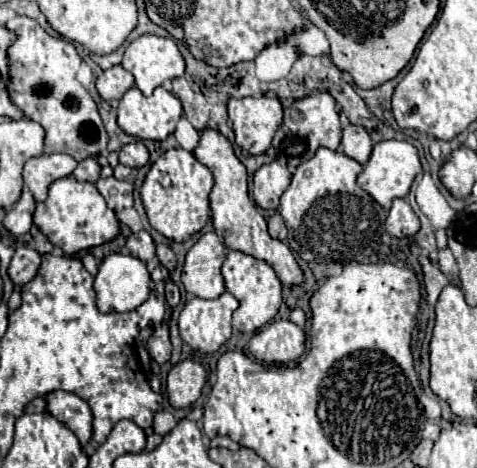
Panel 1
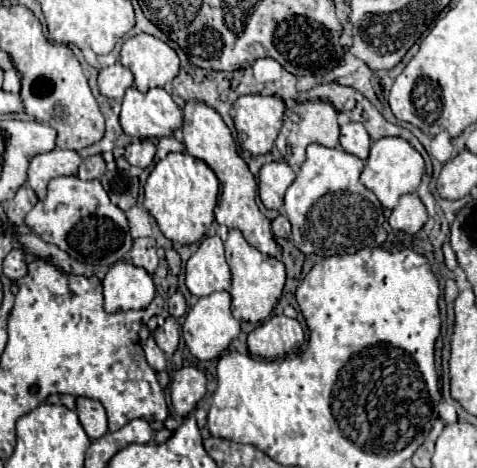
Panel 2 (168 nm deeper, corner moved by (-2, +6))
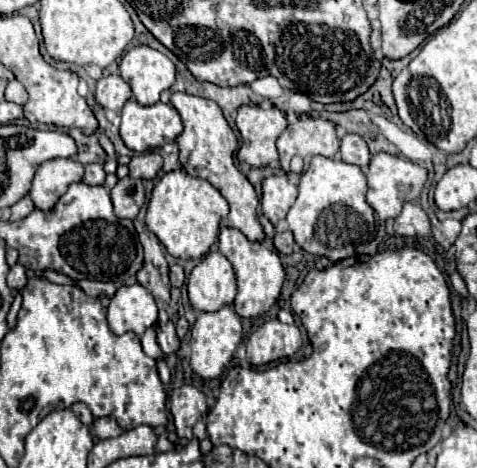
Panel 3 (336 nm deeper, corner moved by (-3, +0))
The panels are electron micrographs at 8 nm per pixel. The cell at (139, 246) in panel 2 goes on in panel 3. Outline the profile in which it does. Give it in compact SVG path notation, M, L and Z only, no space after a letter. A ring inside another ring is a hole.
M144 262L144 268L138 272L138 282L156 298L162 302L170 302L170 292L168 288L164 288L164 284L160 282L160 272L154 264Z

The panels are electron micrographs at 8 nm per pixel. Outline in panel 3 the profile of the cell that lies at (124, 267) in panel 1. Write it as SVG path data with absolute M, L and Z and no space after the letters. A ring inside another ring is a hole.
M140 284L122 286L108 306L108 324L114 334L144 334L158 320L154 296Z

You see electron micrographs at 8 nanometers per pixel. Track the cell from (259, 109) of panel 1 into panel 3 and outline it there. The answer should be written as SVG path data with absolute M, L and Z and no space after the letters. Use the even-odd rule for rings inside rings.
M240 106L236 126L242 134L238 150L240 162L248 162L252 168L262 168L278 160L276 140L286 130L286 118L278 108Z

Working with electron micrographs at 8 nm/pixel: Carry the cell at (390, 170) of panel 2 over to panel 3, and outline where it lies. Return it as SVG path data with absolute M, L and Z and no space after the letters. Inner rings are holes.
M386 152L372 156L368 170L368 194L366 200L374 208L380 220L396 218L406 202L418 200L422 188L426 184L426 168L400 156L390 156Z

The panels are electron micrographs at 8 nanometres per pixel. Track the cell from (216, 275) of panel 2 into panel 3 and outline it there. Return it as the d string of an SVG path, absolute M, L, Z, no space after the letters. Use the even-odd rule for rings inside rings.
M220 252L206 254L196 264L196 268L188 278L188 296L190 296L190 304L200 312L216 312L222 306L230 306L236 296L236 276L232 264Z

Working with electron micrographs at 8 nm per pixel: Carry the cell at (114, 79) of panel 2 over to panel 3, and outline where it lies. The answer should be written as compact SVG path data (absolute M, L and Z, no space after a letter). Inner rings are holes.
M110 74L110 76L104 76L98 80L94 96L102 108L110 108L114 112L120 112L124 102L132 96L132 90L130 90L128 82L122 80L120 74Z

